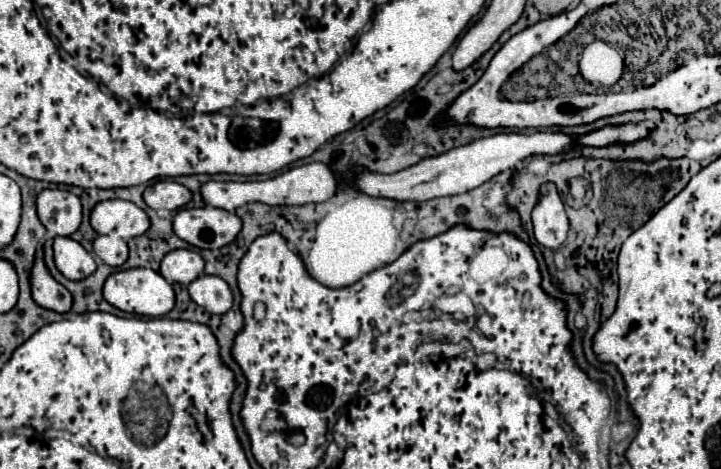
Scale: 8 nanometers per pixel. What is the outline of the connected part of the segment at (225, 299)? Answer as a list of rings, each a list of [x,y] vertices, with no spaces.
[[[200,275],[188,285],[188,293],[192,301],[204,307],[208,313],[222,315],[232,307],[232,293],[226,281],[216,275]]]

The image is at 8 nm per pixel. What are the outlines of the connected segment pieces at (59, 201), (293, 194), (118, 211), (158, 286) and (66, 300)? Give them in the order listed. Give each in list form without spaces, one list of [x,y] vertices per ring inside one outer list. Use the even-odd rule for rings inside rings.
[[[44,189],[36,199],[38,217],[50,235],[72,235],[82,221],[80,199],[66,189]]]
[[[308,163],[300,167],[292,167],[276,177],[266,181],[244,181],[244,183],[218,183],[208,181],[202,185],[202,195],[206,205],[234,211],[246,203],[266,203],[266,205],[306,205],[306,203],[322,203],[336,195],[340,183],[336,181],[336,173],[328,169],[324,163]]]
[[[124,199],[100,201],[92,209],[90,223],[98,233],[108,235],[116,231],[116,235],[122,239],[138,237],[146,233],[150,227],[148,215],[140,207],[136,207],[132,201],[124,201]]]
[[[138,267],[138,269],[124,269],[112,273],[104,283],[104,299],[126,313],[146,315],[146,317],[162,317],[172,311],[174,307],[174,289],[172,285],[150,267]]]
[[[38,249],[38,253],[36,253],[36,263],[32,269],[30,283],[32,283],[32,297],[40,307],[56,311],[56,313],[68,313],[70,311],[72,295],[64,285],[60,285],[48,273],[44,259],[42,259],[42,249]]]

